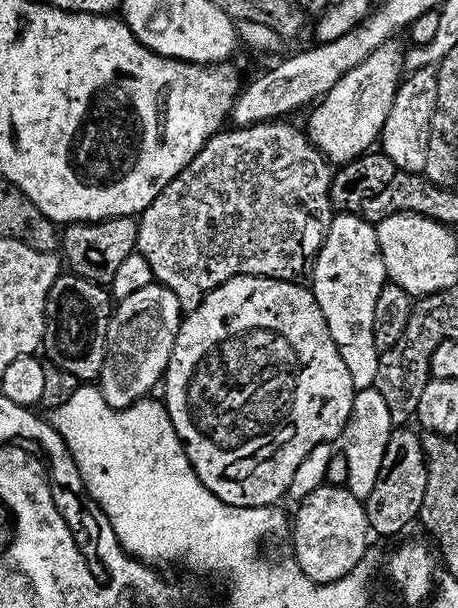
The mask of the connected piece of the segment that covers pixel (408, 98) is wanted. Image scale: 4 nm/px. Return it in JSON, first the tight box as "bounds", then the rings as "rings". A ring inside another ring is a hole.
{"bounds":[382,68,438,175],"rings":[[[437,68],[413,71],[400,84],[396,100],[390,109],[390,117],[384,126],[382,154],[390,157],[398,169],[406,169],[419,175],[426,169],[426,153],[430,153],[430,129],[434,121],[434,109],[438,105]],[[384,143],[384,147],[383,147]]]}

